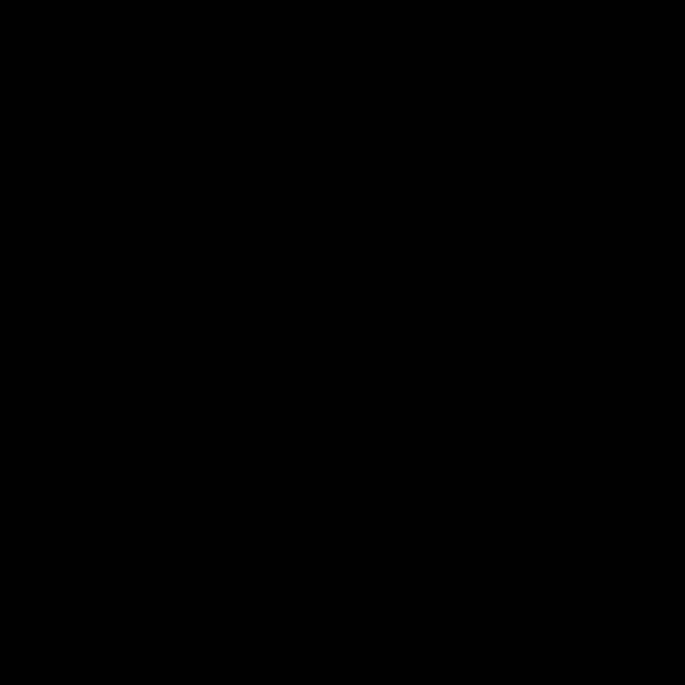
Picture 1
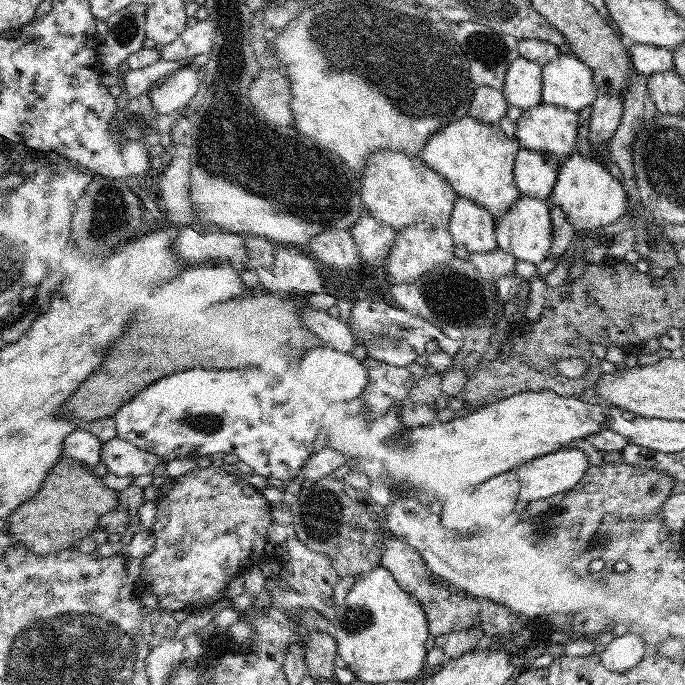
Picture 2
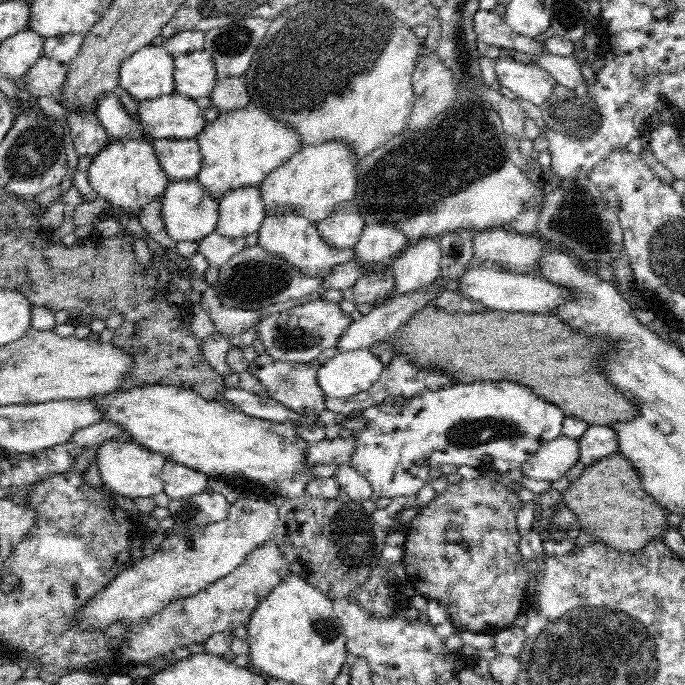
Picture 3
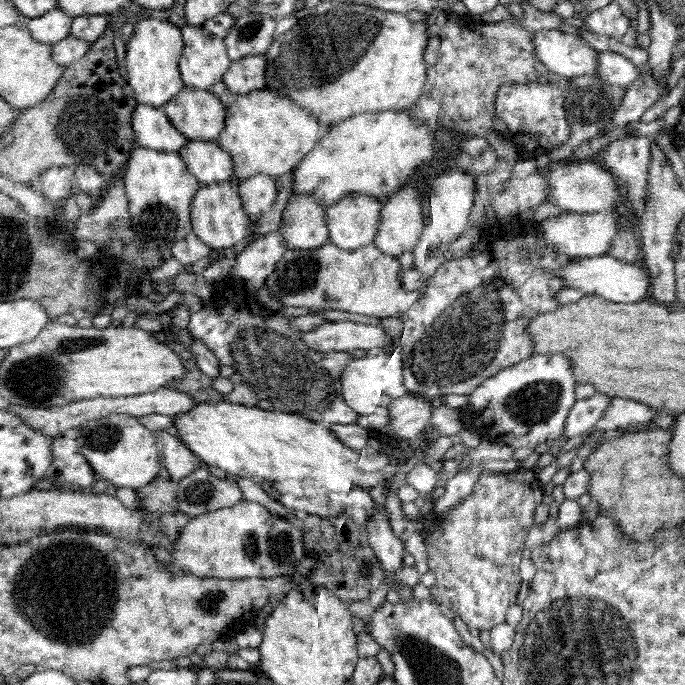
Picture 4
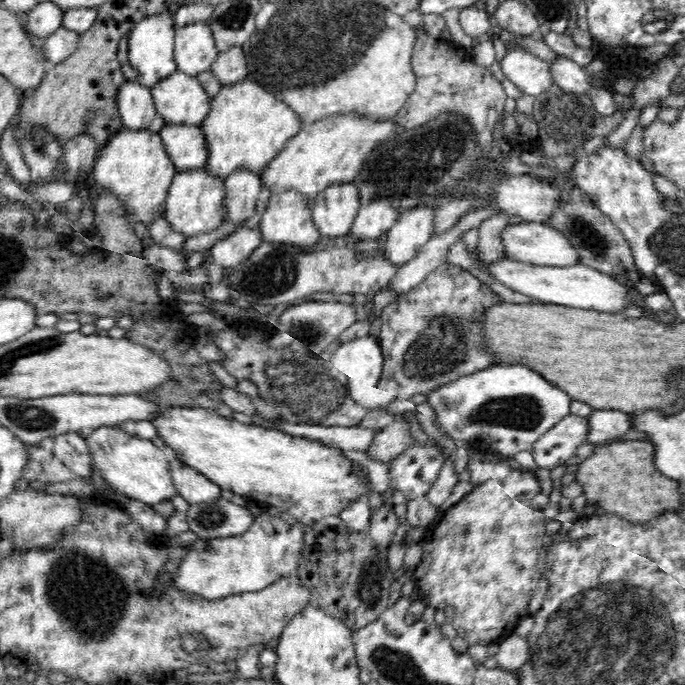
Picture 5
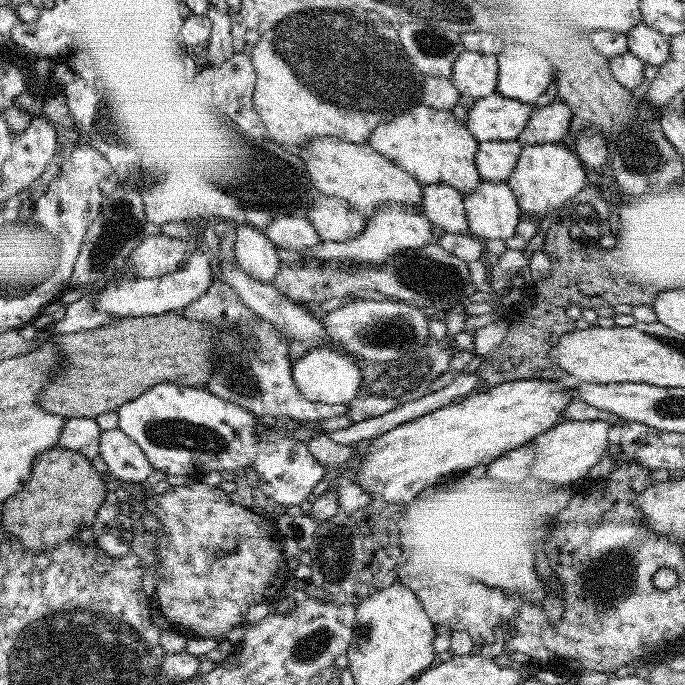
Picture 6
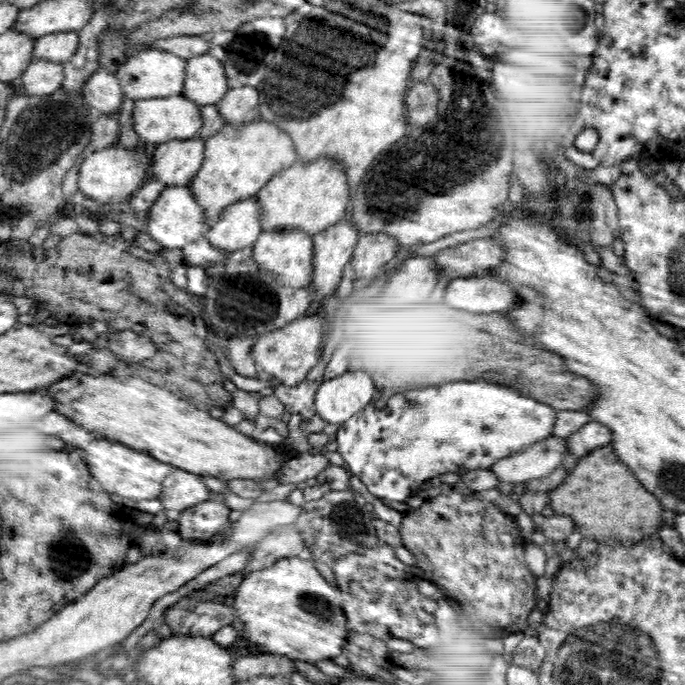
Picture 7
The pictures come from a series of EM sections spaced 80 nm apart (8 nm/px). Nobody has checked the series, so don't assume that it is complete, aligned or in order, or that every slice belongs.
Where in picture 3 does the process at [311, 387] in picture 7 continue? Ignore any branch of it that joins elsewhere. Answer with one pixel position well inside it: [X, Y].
[296, 385]

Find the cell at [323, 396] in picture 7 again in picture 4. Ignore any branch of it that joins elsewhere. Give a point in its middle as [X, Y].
[371, 389]

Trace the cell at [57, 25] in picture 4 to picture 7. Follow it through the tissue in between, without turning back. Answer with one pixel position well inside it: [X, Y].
[8, 57]

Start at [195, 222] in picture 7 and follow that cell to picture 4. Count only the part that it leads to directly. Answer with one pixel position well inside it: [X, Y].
[218, 218]

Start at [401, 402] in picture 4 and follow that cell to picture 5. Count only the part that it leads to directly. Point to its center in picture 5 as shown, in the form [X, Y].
[389, 442]

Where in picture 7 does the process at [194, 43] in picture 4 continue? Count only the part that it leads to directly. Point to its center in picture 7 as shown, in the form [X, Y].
[207, 85]

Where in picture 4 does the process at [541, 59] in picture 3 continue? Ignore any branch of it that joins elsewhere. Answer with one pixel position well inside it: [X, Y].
[618, 70]

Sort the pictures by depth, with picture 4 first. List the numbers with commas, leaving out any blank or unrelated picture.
4, 5, 6, 3, 2, 7

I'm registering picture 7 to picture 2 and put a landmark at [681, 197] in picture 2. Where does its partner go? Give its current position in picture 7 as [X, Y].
[26, 170]

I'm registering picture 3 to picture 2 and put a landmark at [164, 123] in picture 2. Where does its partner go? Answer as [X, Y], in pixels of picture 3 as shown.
[532, 115]

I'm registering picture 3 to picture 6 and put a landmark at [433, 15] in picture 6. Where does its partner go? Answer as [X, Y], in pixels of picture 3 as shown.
[237, 8]

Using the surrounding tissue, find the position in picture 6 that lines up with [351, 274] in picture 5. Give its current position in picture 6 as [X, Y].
[319, 278]

